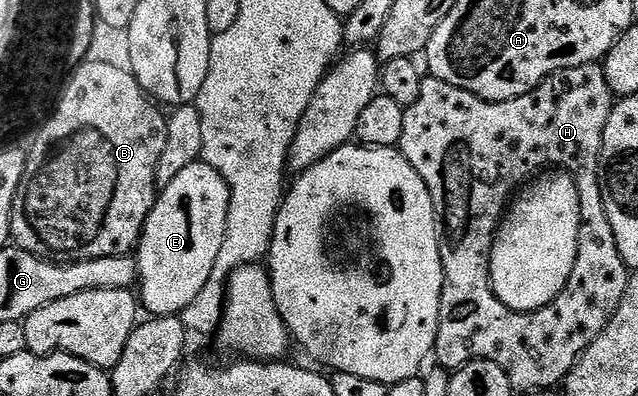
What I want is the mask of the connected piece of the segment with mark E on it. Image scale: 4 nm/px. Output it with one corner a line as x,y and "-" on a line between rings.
202,160
190,164
175,180
170,180
159,191
154,208
140,234
140,244
134,251
138,271
138,298
152,316
178,316
202,292
210,272
214,272
214,260
222,252
222,240
226,236
226,220
230,212
230,188
210,164

